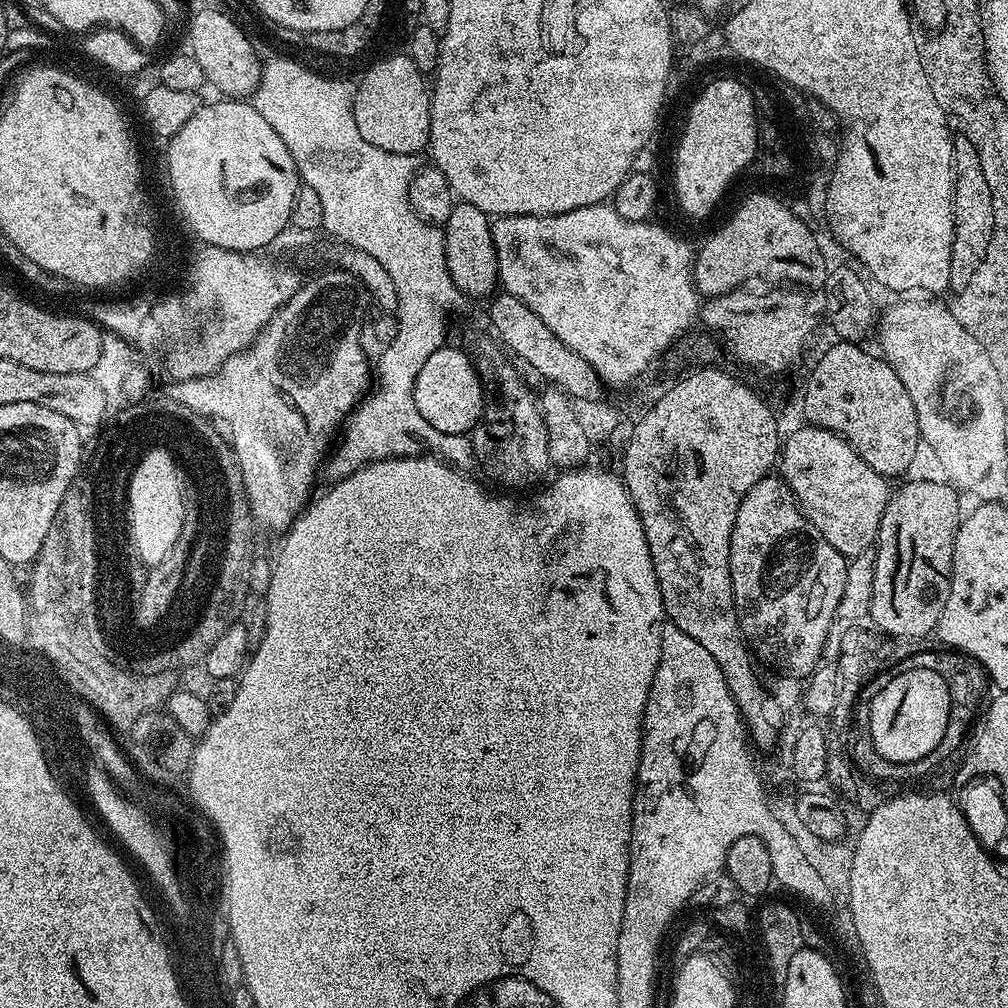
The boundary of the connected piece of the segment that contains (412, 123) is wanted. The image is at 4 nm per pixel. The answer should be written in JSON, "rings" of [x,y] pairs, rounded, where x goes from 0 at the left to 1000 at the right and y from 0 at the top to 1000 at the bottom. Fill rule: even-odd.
{"rings":[[[403,55],[403,67],[391,69],[391,95],[383,95],[383,101],[373,103],[349,103],[351,121],[355,121],[355,129],[367,145],[375,145],[375,149],[383,149],[387,153],[403,153],[413,155],[425,146],[425,130],[427,129],[427,87],[423,82],[422,72],[411,65],[411,62]]]}

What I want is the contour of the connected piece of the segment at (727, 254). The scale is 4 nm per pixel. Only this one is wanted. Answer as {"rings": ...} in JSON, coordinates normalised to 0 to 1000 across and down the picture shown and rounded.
{"rings":[[[750,194],[738,203],[730,217],[725,217],[722,226],[705,231],[695,246],[691,245],[687,259],[687,279],[695,295],[715,294],[739,285],[742,278],[759,274],[762,280],[777,280],[795,287],[816,287],[823,273],[817,250],[802,227],[801,217],[793,218],[780,204],[764,198],[761,194]]]}

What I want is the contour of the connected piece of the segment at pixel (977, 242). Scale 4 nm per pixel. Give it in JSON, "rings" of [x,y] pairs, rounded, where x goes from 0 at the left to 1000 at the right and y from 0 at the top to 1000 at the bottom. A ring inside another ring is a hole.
{"rings":[[[949,134],[944,140],[944,255],[946,283],[952,283],[957,275],[971,262],[975,254],[977,242],[980,240],[983,225],[983,192],[978,173],[974,173],[974,161],[970,157],[970,149],[958,136]]]}

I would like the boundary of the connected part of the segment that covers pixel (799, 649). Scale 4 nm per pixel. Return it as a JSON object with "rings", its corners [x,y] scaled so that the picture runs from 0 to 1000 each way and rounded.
{"rings":[[[760,471],[752,478],[748,478],[748,482],[744,482],[744,486],[732,502],[732,510],[728,514],[728,530],[724,530],[724,573],[734,621],[738,624],[741,638],[751,656],[778,659],[778,663],[787,663],[790,667],[801,666],[808,657],[814,658],[820,625],[828,611],[828,606],[831,605],[831,599],[838,584],[841,559],[838,552],[831,550],[831,546],[827,546],[827,542],[823,542],[823,538],[819,538],[819,534],[815,534],[813,527],[798,513],[798,507],[790,499],[790,491],[785,488],[773,471]]]}

